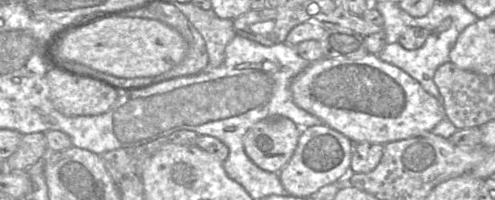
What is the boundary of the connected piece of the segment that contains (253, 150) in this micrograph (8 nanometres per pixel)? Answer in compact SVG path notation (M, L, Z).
M275 115L260 120L243 137L246 155L261 169L279 172L291 159L300 132L285 116Z

